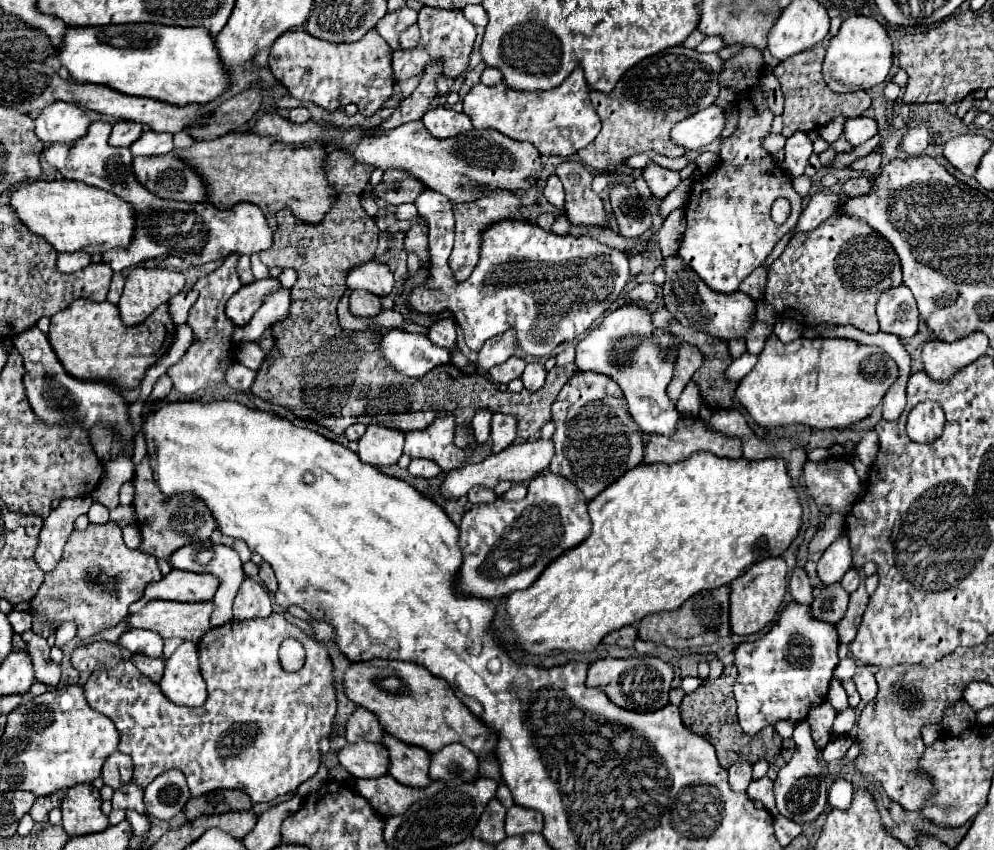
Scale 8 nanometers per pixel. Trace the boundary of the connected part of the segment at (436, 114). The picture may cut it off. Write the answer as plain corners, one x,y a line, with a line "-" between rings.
438,106
438,108
430,110
430,112
426,112
422,116
422,122
424,122
426,130
434,138
440,138
440,140
470,132
474,128
466,114
458,114
452,108
444,108
444,106

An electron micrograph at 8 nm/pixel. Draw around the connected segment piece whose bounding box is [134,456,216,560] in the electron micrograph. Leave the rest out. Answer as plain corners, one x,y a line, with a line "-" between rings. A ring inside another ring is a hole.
148,456
136,466
134,476
134,510
136,510
136,524
142,534
142,544
138,550
154,556
154,558
168,558
170,552
182,548
182,544
194,540
208,540
210,534
216,530
216,520
204,500
196,494
180,492
176,496
164,496
152,478
152,468

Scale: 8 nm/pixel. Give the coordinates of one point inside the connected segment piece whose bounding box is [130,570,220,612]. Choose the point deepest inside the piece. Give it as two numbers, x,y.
179,586

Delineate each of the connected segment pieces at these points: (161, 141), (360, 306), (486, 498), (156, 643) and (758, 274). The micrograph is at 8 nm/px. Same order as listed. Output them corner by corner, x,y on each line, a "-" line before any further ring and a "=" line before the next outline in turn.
148,130
130,148
134,156
162,156
172,150
172,134
158,134
=
354,290
350,296
350,310
354,316
372,318
372,316
380,314
380,298
374,296
372,292
=
474,486
468,492
468,500
472,504
490,504
490,502
494,502
494,498
496,498
496,494
490,488
482,488
482,486
=
126,632
120,636
120,644
134,654
146,654
158,658
162,656
164,640
156,632
=
758,266
758,270
754,270
746,280
742,280
740,284
740,290
748,296
752,296
754,300
758,300
764,292
764,286
766,286
766,274
768,274
768,268
766,266

